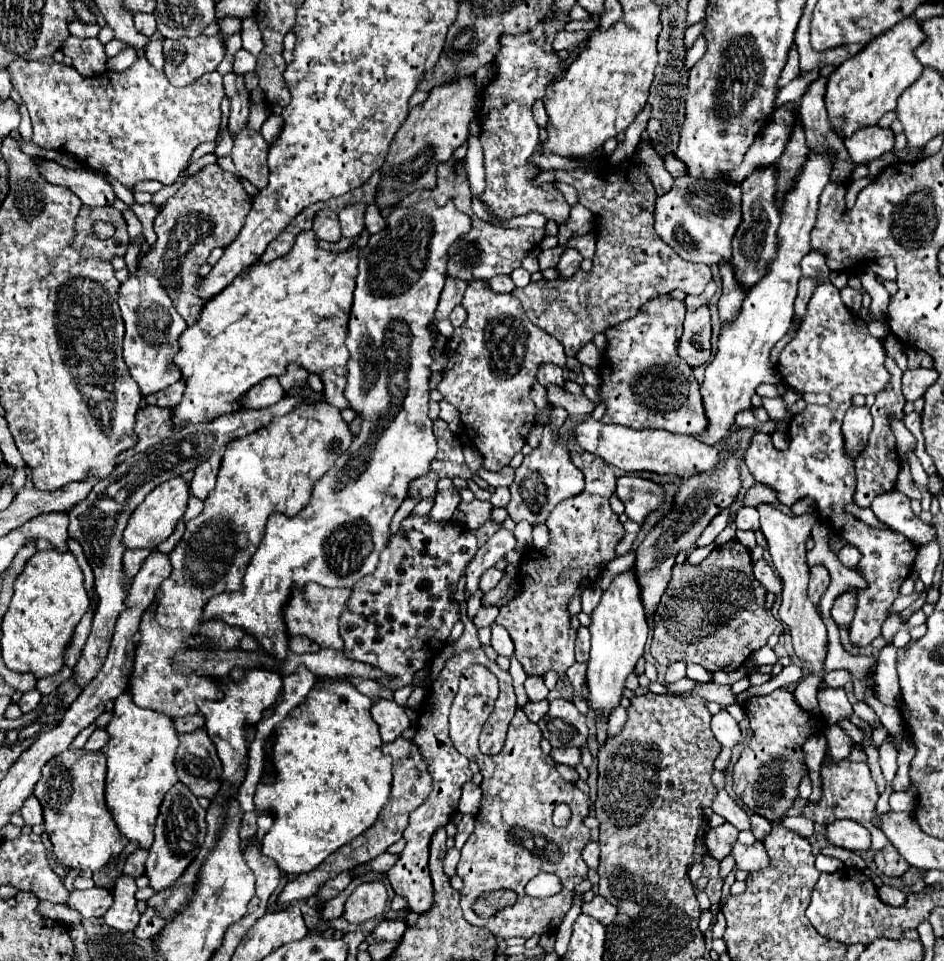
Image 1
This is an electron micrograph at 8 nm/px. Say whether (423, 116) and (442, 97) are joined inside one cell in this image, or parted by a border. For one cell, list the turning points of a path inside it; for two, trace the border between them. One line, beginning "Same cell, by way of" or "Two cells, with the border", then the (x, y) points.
Same cell, by way of (440, 109)

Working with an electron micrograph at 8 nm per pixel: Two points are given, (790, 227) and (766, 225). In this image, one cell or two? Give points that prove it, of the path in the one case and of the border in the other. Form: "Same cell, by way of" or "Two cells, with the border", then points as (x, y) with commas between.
Two cells, with the border (745, 294), (748, 294), (749, 290), (761, 281), (761, 278), (767, 273), (767, 266), (777, 257), (779, 243), (777, 232), (781, 223), (780, 212)

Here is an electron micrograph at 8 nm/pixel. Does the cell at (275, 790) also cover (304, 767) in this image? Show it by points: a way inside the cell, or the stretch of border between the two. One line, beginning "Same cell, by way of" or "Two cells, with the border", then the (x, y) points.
Same cell, by way of (292, 779)

